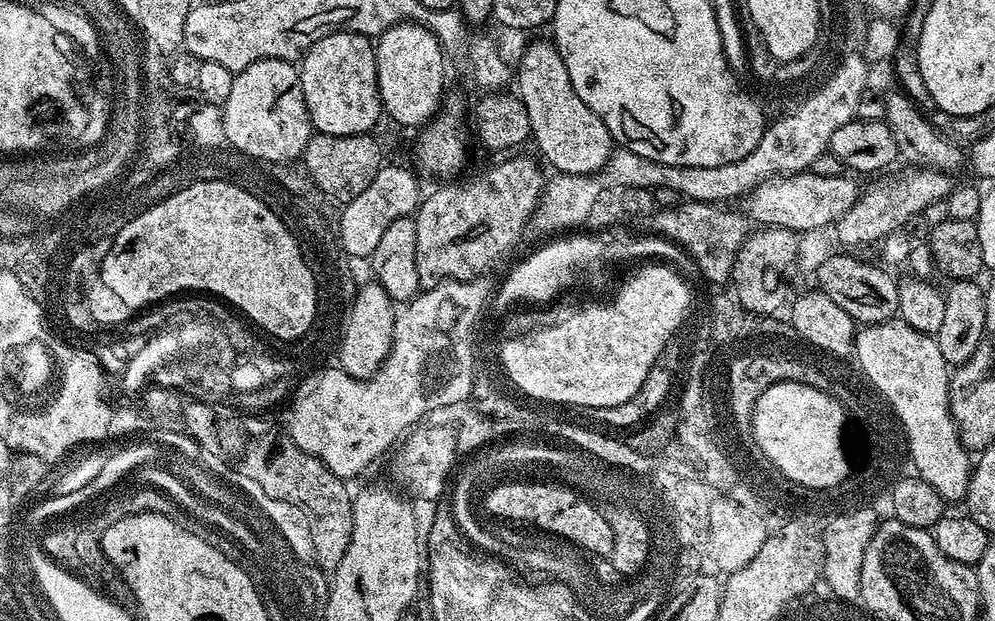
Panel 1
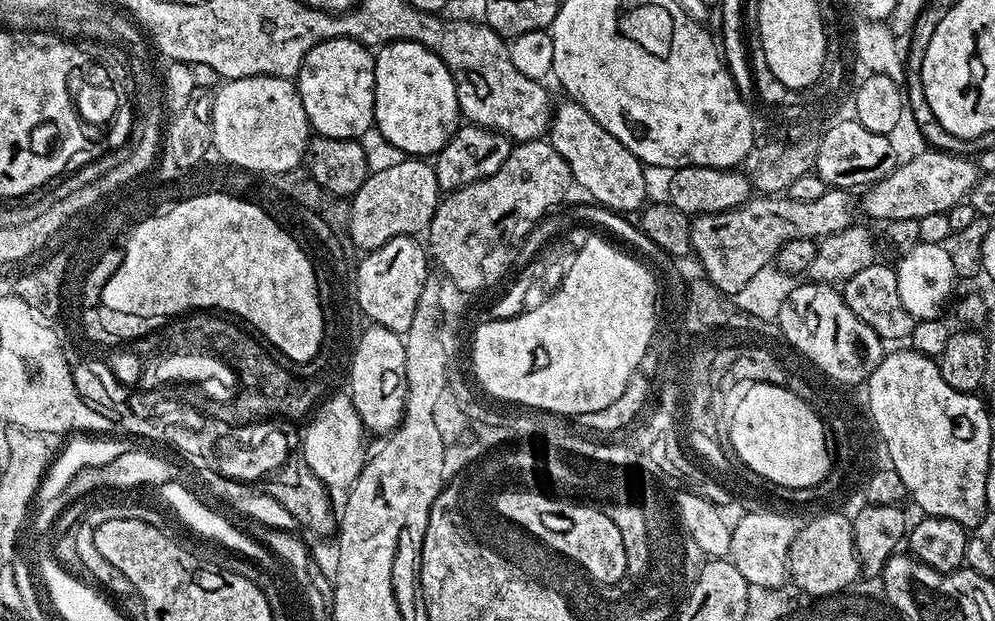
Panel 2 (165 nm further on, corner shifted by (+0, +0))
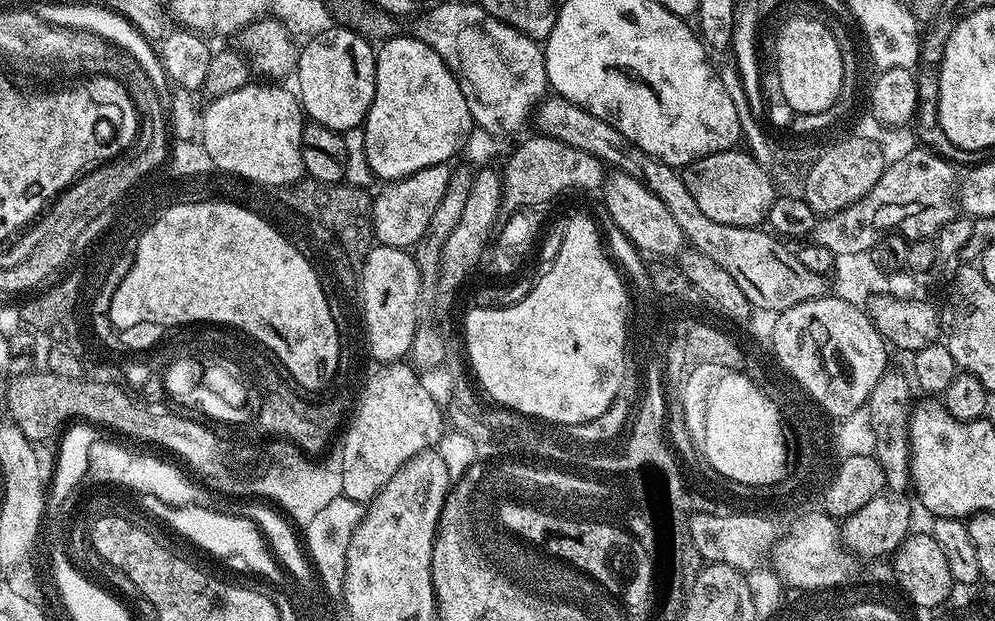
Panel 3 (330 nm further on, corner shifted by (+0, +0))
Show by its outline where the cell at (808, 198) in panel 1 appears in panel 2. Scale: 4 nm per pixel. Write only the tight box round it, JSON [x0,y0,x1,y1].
[863,150,978,222]

